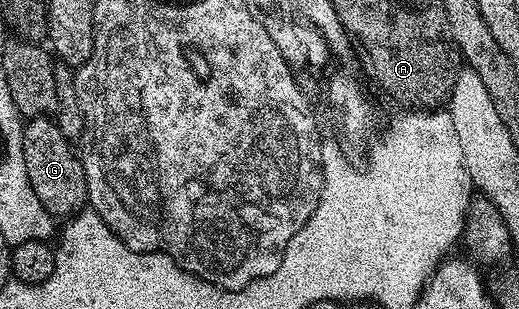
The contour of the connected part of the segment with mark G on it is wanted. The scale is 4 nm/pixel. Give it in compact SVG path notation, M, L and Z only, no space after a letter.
M55 117L30 118L24 122L24 135L22 136L22 156L26 160L26 176L30 176L30 188L34 188L34 196L52 214L53 219L67 220L80 213L88 206L88 185L86 172L79 153L72 151L73 143L62 136L62 128L58 128Z

